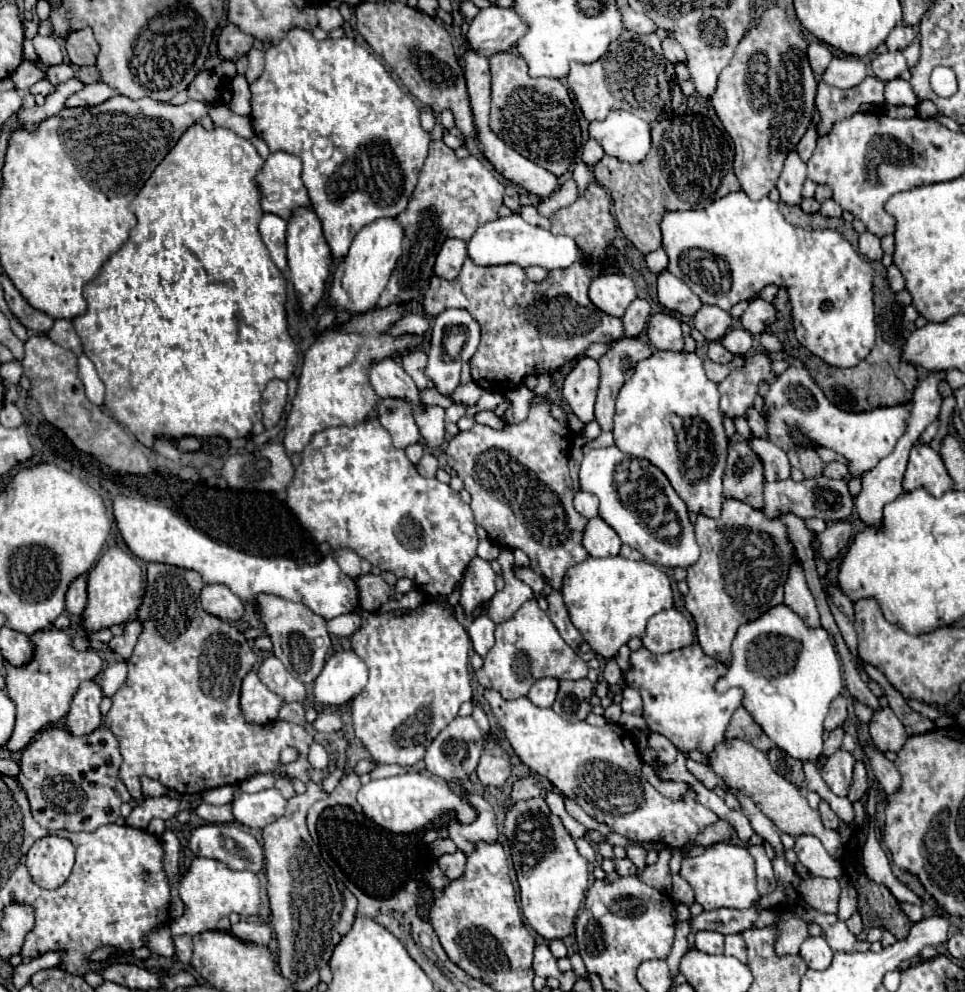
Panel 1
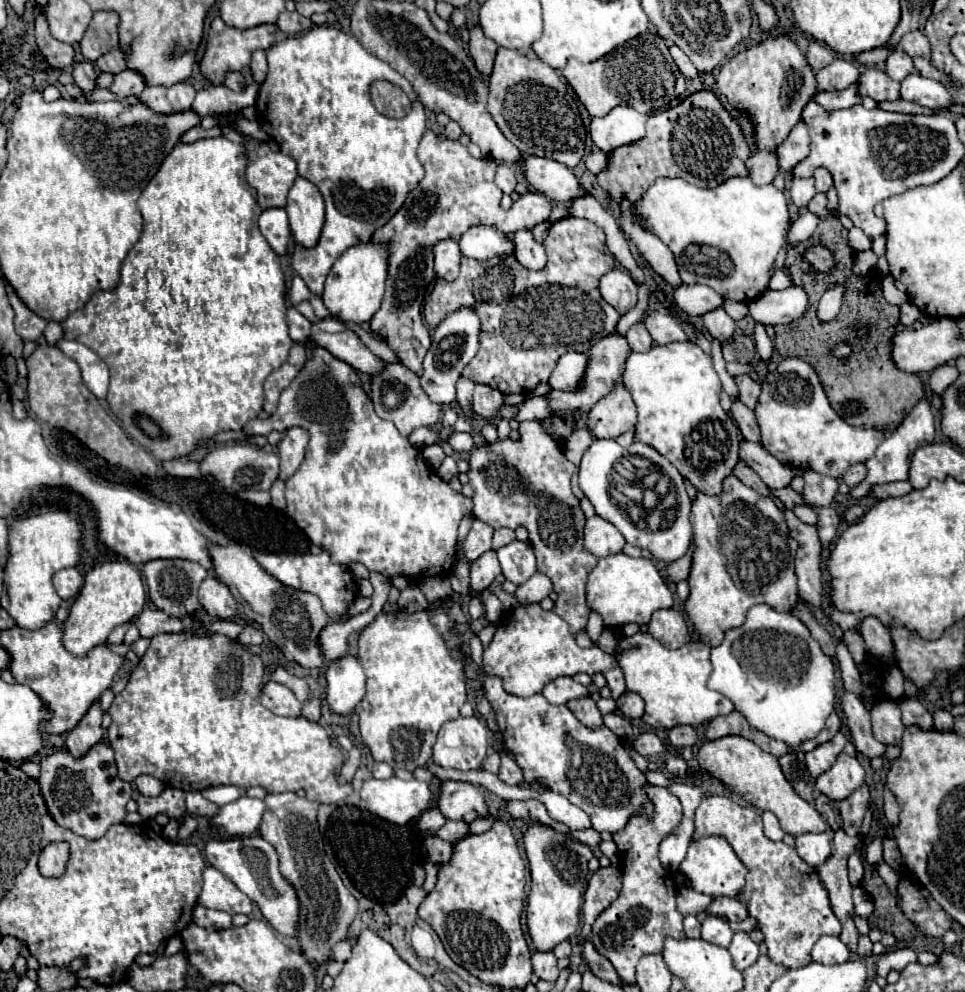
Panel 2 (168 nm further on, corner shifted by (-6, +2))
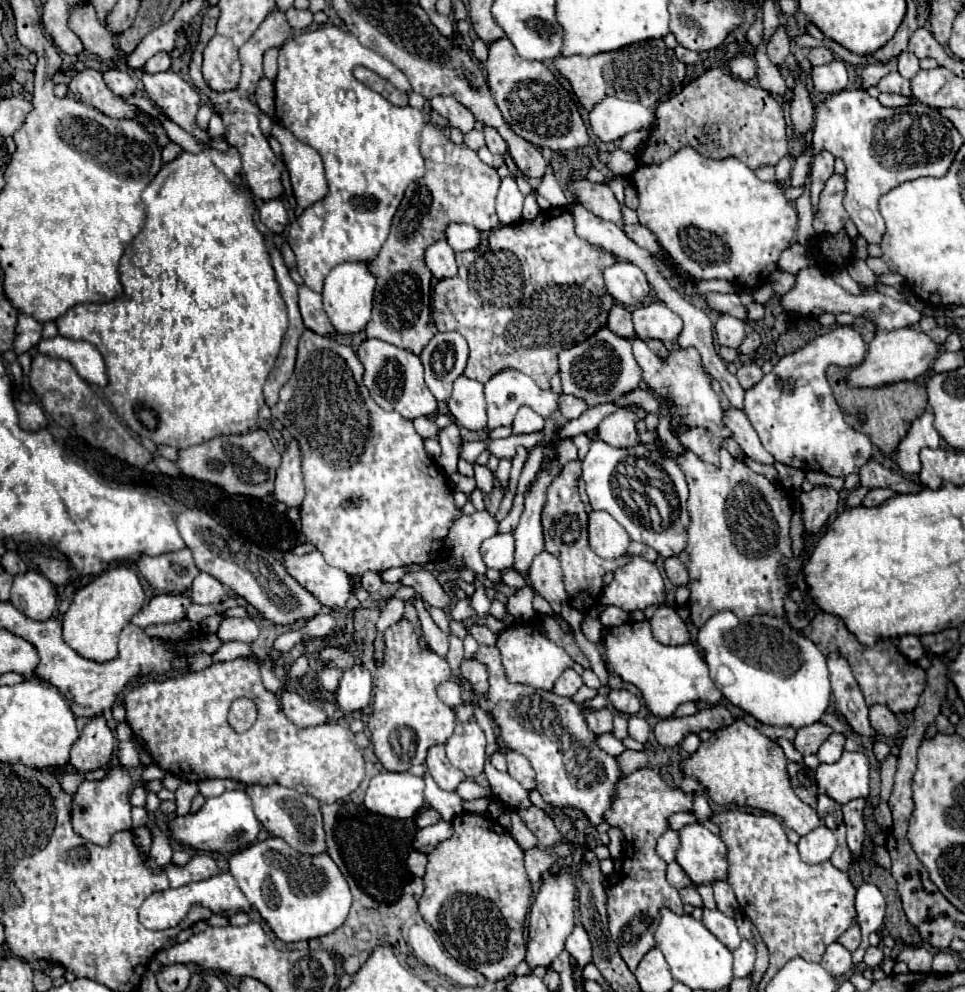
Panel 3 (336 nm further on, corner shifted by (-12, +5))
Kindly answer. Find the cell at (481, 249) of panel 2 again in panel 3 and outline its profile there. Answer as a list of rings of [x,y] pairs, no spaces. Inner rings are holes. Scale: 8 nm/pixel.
[[[448,224],[446,242],[452,246],[454,252],[474,250],[480,244],[480,232],[468,224]]]

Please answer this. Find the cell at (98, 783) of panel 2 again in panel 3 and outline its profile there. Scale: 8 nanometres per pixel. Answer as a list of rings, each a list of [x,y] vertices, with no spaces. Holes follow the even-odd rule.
[[[112,768],[110,774],[102,780],[96,782],[82,782],[78,792],[74,794],[74,808],[72,808],[72,824],[74,830],[84,836],[86,840],[108,846],[112,836],[122,830],[132,828],[132,818],[130,818],[130,802],[128,802],[128,792],[130,792],[132,780],[130,774],[122,768]]]

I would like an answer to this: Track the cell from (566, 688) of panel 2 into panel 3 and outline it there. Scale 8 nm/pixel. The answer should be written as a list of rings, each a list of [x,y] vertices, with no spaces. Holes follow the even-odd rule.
[[[566,668],[564,672],[562,672],[562,676],[556,680],[556,684],[554,684],[554,692],[558,694],[558,696],[574,696],[576,692],[578,692],[578,688],[582,686],[582,678],[572,670],[572,668]]]

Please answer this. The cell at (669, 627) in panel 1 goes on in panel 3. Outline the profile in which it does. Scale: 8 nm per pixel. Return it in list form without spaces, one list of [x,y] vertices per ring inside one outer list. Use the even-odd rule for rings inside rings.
[[[660,606],[650,618],[650,626],[654,640],[658,640],[660,644],[680,646],[690,642],[690,634],[684,620],[670,606]]]

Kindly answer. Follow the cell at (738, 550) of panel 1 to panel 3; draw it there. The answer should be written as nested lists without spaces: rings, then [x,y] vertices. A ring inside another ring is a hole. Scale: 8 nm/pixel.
[[[644,420],[636,422],[638,430],[638,442],[644,446],[654,446],[654,452],[674,460],[688,482],[688,512],[690,512],[690,524],[688,524],[688,544],[678,554],[680,562],[688,568],[688,590],[690,590],[690,612],[692,612],[692,624],[700,628],[714,612],[730,610],[738,618],[748,618],[754,614],[768,614],[768,616],[784,616],[784,598],[786,598],[786,582],[782,574],[778,574],[778,564],[784,556],[792,558],[790,548],[790,518],[792,518],[792,498],[786,490],[772,484],[766,476],[752,472],[744,462],[734,458],[726,448],[720,448],[720,464],[706,464],[702,458],[698,458],[694,452],[686,450],[682,454],[676,454],[670,450],[656,430],[650,430]]]

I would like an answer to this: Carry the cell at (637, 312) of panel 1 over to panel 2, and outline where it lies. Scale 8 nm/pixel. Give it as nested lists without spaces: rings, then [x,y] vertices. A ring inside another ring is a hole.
[[[642,321],[634,323],[626,335],[628,345],[632,351],[648,351],[652,347],[652,337],[648,335],[648,329],[644,327]]]

